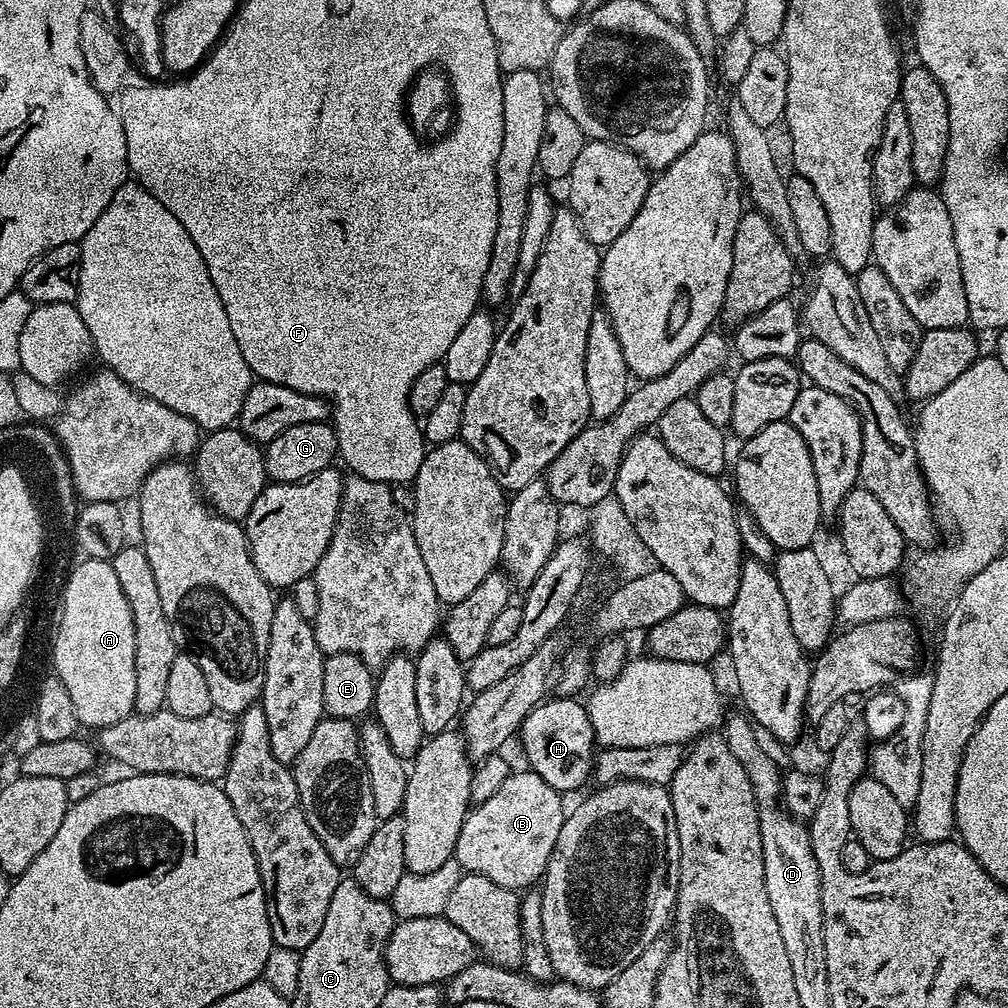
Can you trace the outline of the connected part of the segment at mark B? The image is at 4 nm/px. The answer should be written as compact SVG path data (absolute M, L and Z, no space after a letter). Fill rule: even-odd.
M531 770L513 771L497 791L486 802L475 805L462 822L462 830L458 834L454 857L465 873L482 878L490 878L503 888L528 890L532 884L543 877L546 866L550 862L550 854L554 850L554 842L558 842L558 830L562 830L562 822L566 815L566 807L561 793L555 792L550 785L542 782L538 774Z

